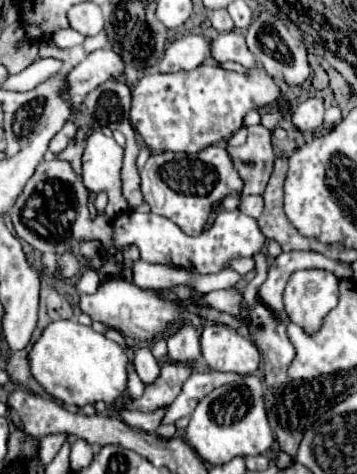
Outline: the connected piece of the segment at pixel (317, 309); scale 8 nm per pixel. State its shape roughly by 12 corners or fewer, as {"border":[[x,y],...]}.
{"border":[[295,271],[283,295],[289,321],[307,335],[337,305],[339,281]]}

